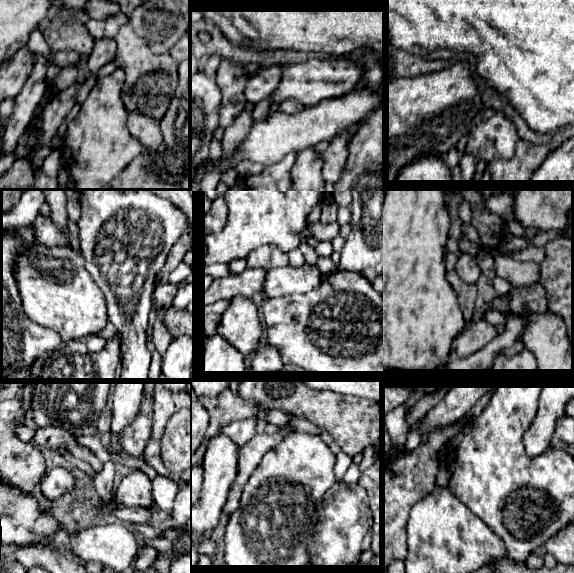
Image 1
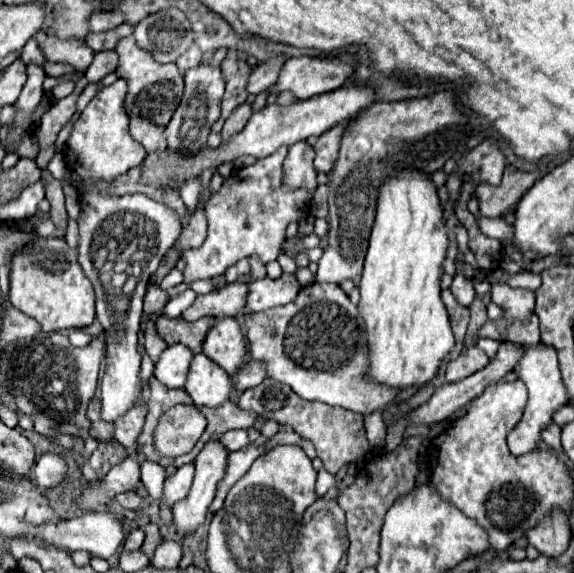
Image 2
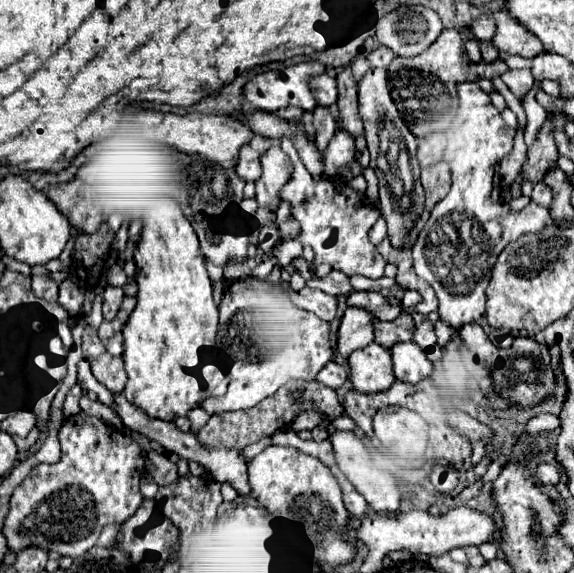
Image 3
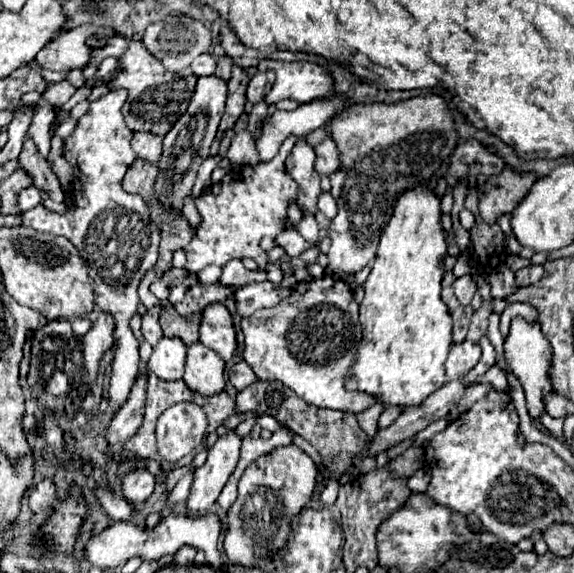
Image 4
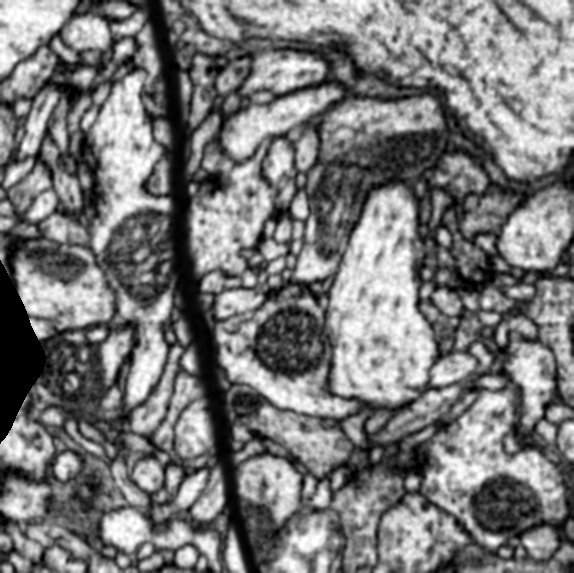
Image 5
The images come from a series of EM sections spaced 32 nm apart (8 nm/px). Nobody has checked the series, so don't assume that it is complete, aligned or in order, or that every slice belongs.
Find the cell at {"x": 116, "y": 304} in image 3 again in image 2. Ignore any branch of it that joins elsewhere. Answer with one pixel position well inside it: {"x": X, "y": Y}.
{"x": 463, "y": 288}

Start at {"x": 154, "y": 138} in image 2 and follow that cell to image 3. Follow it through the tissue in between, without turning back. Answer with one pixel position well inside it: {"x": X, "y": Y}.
{"x": 430, "y": 151}

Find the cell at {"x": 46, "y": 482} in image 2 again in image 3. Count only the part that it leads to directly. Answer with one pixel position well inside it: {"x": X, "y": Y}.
{"x": 546, "y": 473}

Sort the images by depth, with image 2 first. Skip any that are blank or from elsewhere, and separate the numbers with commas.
2, 1, 5, 4, 3

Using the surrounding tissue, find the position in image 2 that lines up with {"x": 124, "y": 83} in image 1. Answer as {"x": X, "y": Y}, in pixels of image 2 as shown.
{"x": 126, "y": 93}

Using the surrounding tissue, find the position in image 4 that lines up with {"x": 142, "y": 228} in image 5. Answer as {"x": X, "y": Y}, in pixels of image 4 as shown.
{"x": 114, "y": 221}

